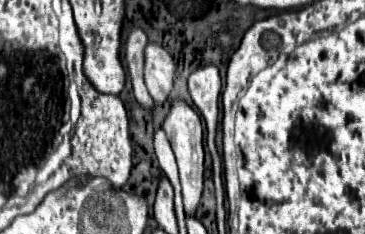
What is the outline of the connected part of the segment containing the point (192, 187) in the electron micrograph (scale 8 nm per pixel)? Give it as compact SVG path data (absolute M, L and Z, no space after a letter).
M172 100L170 114L164 120L164 132L172 144L172 150L178 160L180 168L180 182L182 182L182 196L184 196L184 210L188 216L194 216L200 204L200 196L204 190L204 146L202 146L202 120L200 116L182 100Z

